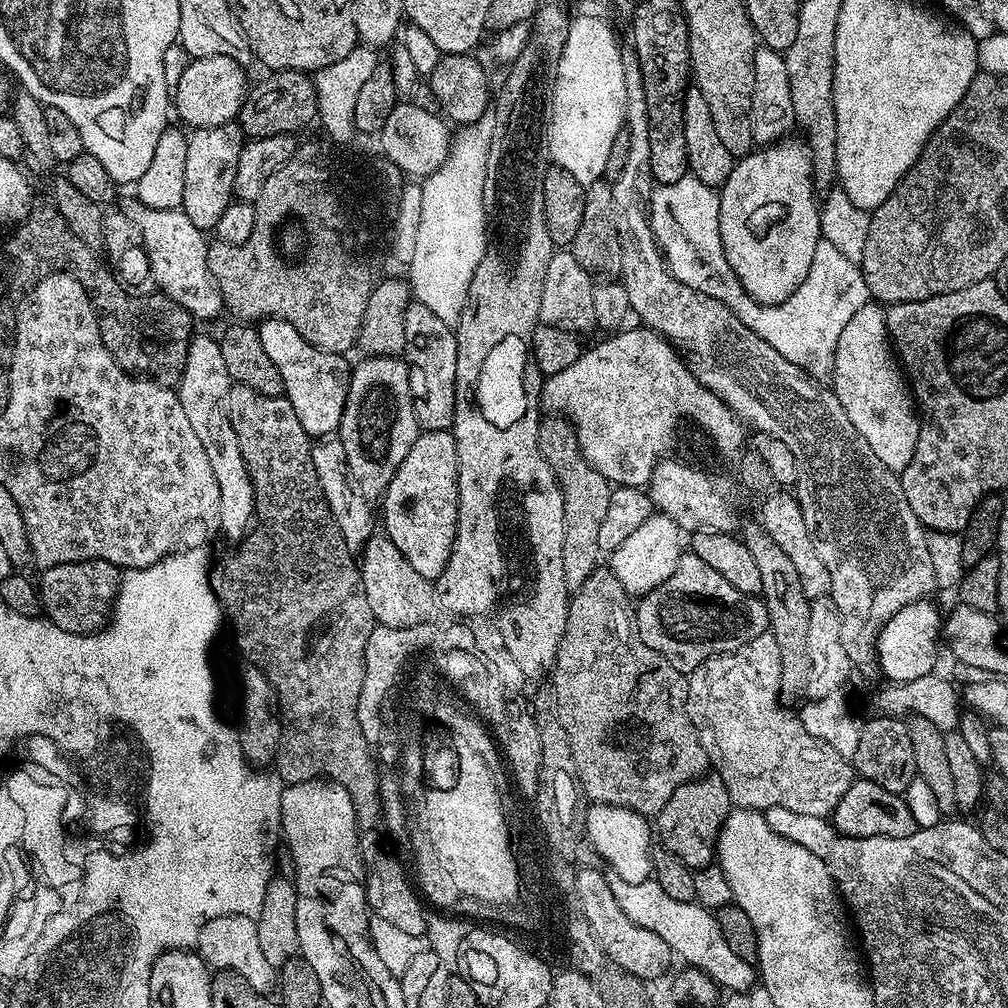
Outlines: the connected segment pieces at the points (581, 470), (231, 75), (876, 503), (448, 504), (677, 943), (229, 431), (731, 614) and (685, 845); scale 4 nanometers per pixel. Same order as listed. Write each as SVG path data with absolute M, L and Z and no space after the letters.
M559 414L545 415L534 438L540 447L544 461L554 470L560 483L564 499L564 537L562 538L562 570L566 574L569 590L580 588L582 582L601 563L602 553L598 546L598 530L602 527L602 517L610 506L613 485L586 460L580 449L576 431L571 420Z
M197 56L189 59L174 88L174 112L180 115L179 123L189 124L192 130L233 123L250 91L244 72L245 65L234 62L234 58Z
M635 58L625 59L624 73L626 74L624 122L626 131L630 134L630 154L626 156L626 166L622 166L622 174L616 180L611 181L611 185L612 193L614 194L614 226L618 226L618 242L622 245L622 270L620 271L619 279L626 286L626 294L630 294L632 312L634 316L640 319L637 321L643 327L652 329L653 332L658 333L660 336L665 336L671 344L676 345L677 349L682 350L683 355L686 357L688 368L699 378L700 383L705 384L715 396L722 398L722 402L726 402L726 406L730 406L730 410L740 417L745 425L752 427L753 424L753 429L756 432L774 434L774 438L782 438L782 442L786 442L786 446L790 446L790 450L798 462L798 476L794 485L794 495L796 501L800 503L802 518L806 518L806 530L810 530L810 538L814 538L814 546L818 549L822 563L826 566L826 570L830 570L830 595L836 603L836 609L840 615L840 629L842 630L840 641L842 642L842 647L845 648L853 669L857 673L861 672L868 680L881 679L880 661L876 659L876 637L879 636L882 626L887 620L894 618L894 614L898 614L898 610L902 610L902 606L912 604L916 600L931 597L933 595L931 592L935 593L937 591L934 565L930 562L926 529L914 514L914 510L910 510L910 502L906 502L906 494L902 494L899 475L891 472L882 462L878 462L878 454L874 454L874 450L870 450L870 446L866 443L866 438L862 438L862 434L858 434L858 430L854 430L854 422L850 422L850 418L846 418L846 410L842 410L842 402L838 402L833 389L813 380L807 372L803 372L798 366L794 366L794 362L786 362L786 358L782 358L782 354L778 354L778 350L774 350L774 346L770 346L770 342L758 338L758 334L754 334L754 330L747 328L725 304L710 298L706 294L702 294L698 290L694 290L690 286L686 286L682 282L678 282L678 278L674 278L671 272L668 271L664 254L656 242L656 235L652 233L652 221L650 219L650 181L652 180L652 171L650 170L650 130L648 129L648 103L644 93L640 63Z
M449 430L421 431L417 435L414 446L410 446L410 454L402 458L402 466L390 478L390 486L384 491L383 535L402 552L402 557L410 562L410 566L422 574L423 578L434 582L446 566L452 553L458 522L458 446L456 437Z
M612 878L608 885L614 892L614 898L618 898L618 906L622 906L626 918L646 930L654 930L654 934L658 934L658 938L662 938L662 942L670 946L673 954L685 960L685 965L701 970L713 983L724 990L729 988L727 991L732 994L751 992L757 987L757 969L746 962L746 958L738 958L738 953L727 944L716 921L715 911L707 912L700 902L688 904L670 898L653 878L637 884Z
M193 335L180 370L178 395L194 434L198 434L202 446L206 446L206 458L210 458L210 466L218 478L218 525L220 524L221 530L232 542L238 542L248 534L253 525L256 516L256 495L248 467L242 458L242 446L238 444L234 426L230 426L228 421L228 410L224 407L233 383L222 358L219 339L211 340L208 336Z
M691 550L681 555L674 574L662 586L639 597L634 611L642 642L658 650L674 670L685 674L693 672L706 658L738 650L750 638L769 631L768 608L763 599L734 590L718 570L702 562Z
M715 774L699 776L697 780L678 786L678 790L670 794L670 802L666 802L666 806L662 806L660 813L654 817L655 835L659 843L664 845L666 850L670 850L671 854L676 855L688 868L699 870L699 868L706 867L708 863L713 863L716 855L716 839L720 837L720 826L733 807L730 794L726 790L726 782L722 782L720 776Z

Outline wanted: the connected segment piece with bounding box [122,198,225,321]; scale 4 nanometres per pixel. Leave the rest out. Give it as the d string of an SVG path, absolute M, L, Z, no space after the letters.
M129 199L128 205L123 205L122 211L138 226L144 239L144 249L148 251L150 262L150 277L153 285L157 284L159 291L170 297L178 306L186 309L197 321L212 320L219 312L225 311L224 299L212 280L208 269L209 241L204 240L205 233L180 208L170 210L154 210L141 204L139 200Z

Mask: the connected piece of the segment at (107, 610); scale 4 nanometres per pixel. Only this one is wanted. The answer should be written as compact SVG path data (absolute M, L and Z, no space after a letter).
M105 560L66 562L39 573L38 591L43 615L63 632L82 634L98 632L108 623L120 588L121 569Z

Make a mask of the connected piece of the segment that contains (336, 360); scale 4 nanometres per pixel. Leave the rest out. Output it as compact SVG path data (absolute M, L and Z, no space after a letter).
M261 320L258 331L262 338L262 347L270 362L278 366L278 374L282 374L284 383L284 395L287 396L290 406L294 406L294 414L298 414L298 422L302 422L302 430L306 430L309 437L328 438L340 427L340 419L346 406L346 394L348 393L348 378L350 375L350 364L344 361L345 357L338 352L327 352L302 338L294 326L285 320Z

